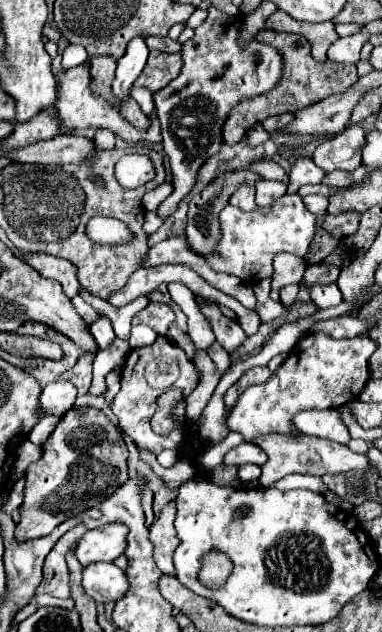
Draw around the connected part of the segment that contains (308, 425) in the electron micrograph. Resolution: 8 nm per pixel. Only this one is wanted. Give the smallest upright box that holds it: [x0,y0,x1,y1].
[293,410,349,444]

